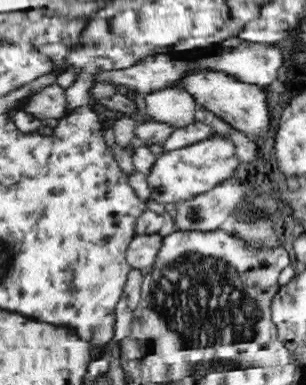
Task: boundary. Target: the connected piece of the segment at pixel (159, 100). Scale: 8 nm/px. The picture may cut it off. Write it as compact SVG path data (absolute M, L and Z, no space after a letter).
M179 87L151 91L144 95L146 116L158 123L165 123L173 130L182 129L195 122L196 105L193 97Z

